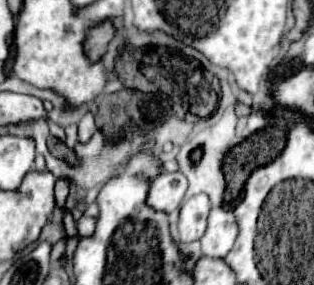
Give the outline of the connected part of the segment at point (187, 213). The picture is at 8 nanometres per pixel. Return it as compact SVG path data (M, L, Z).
M200 193L190 197L182 209L180 209L180 219L178 219L178 233L182 243L192 243L198 241L204 231L206 231L206 219L210 211L210 199L208 195Z

